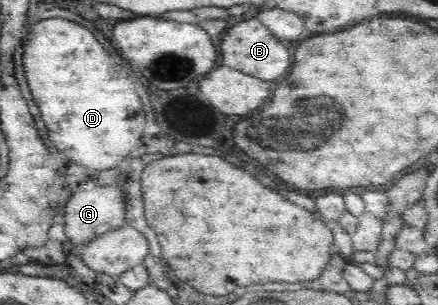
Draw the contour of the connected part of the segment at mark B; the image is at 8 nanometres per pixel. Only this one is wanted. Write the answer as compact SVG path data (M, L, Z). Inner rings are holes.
M258 18L247 19L243 23L237 23L235 27L227 27L225 31L227 33L223 34L221 41L223 64L263 81L275 81L283 73L287 73L291 65L287 47Z

